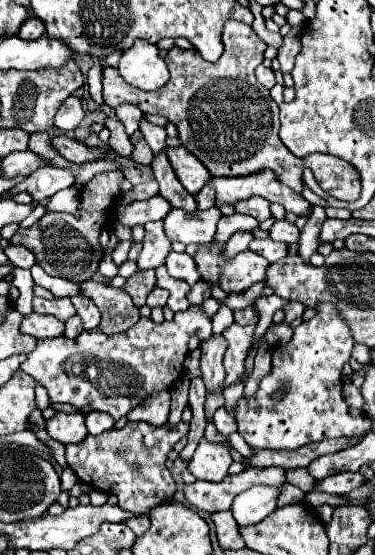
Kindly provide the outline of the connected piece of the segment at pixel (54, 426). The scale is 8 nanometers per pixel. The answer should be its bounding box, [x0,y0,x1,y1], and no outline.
[46,412,88,444]

